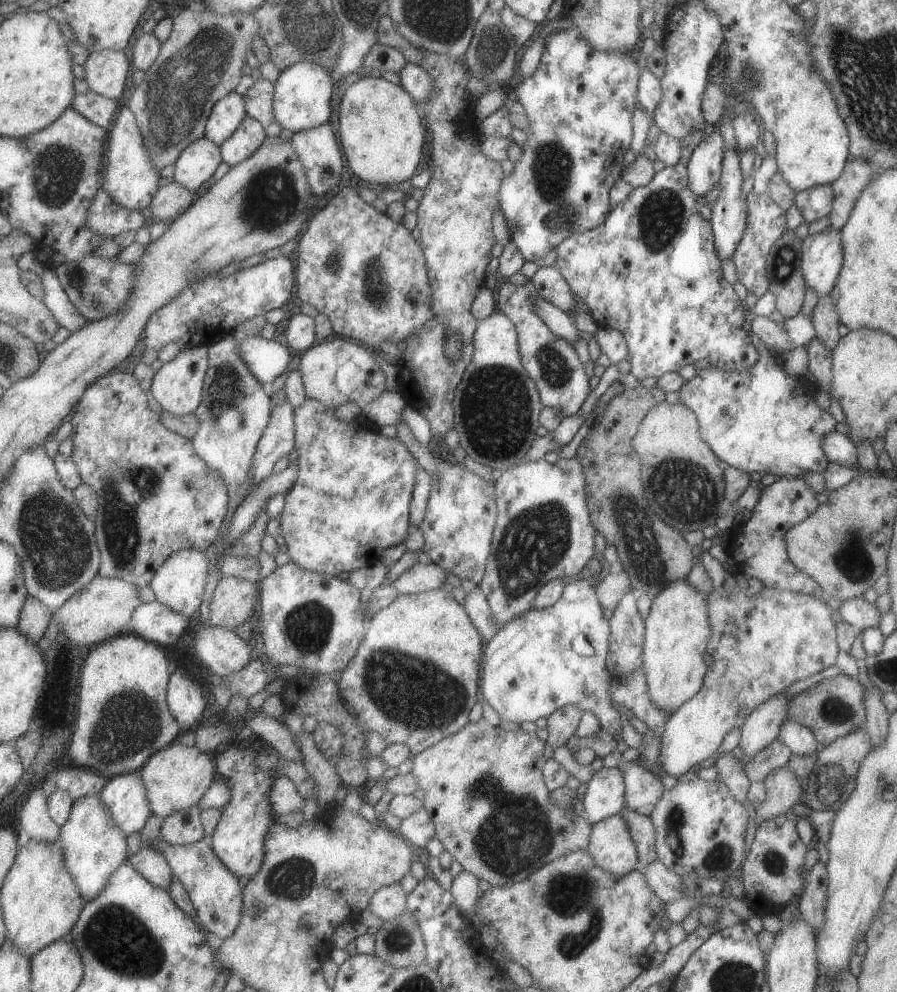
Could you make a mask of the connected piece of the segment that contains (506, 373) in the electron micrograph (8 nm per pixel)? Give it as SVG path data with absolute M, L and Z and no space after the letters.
M501 310L478 321L473 334L473 360L454 398L454 428L466 454L500 472L522 463L538 437L537 416L542 410L537 391L537 381L525 368L521 356L516 324Z

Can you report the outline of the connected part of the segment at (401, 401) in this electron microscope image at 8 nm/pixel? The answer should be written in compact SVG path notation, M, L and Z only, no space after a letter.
M385 391L379 399L362 409L363 416L379 426L399 424L403 420L403 410L407 408L408 400L401 391Z

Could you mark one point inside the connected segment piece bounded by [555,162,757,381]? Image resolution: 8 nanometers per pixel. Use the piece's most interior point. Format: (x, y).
(649, 270)

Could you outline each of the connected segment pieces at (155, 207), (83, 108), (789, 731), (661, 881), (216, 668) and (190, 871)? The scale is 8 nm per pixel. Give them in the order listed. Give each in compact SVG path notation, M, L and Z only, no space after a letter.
M174 180L162 186L154 196L151 204L152 220L173 222L187 212L196 200L195 192Z
M89 90L86 94L76 95L71 107L76 108L77 112L86 116L95 124L109 130L115 123L113 118L115 118L117 108L121 107L122 103L117 99L110 99L93 90Z
M787 719L780 724L778 739L790 748L791 754L810 755L819 750L811 730L793 719Z
M658 859L647 865L641 872L644 874L649 888L663 904L676 901L684 896L681 892L681 877L670 871Z
M218 626L201 628L195 635L193 652L201 664L205 664L213 674L221 677L231 677L234 672L247 666L252 660L251 652L254 646L252 641L243 640L242 636L237 636L235 631Z
M159 838L155 848L165 855L175 876L187 887L197 909L197 920L205 930L224 940L235 933L243 916L244 888L241 888L239 877L217 856L209 840L203 838L196 843L181 846Z

